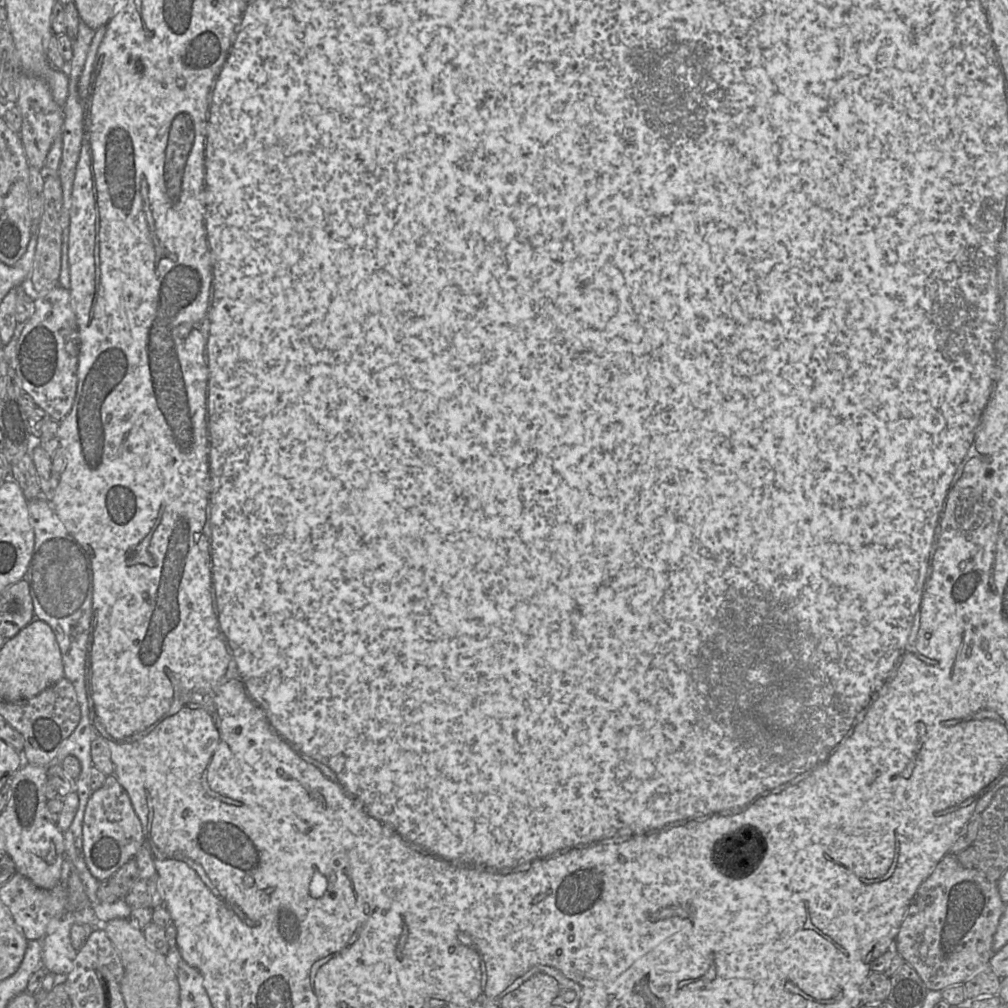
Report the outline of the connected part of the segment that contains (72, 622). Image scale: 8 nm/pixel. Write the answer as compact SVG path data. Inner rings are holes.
M39 498L28 502L30 522L34 529L35 545L32 558L24 580L28 583L33 601L35 619L45 621L54 631L62 656L64 677L74 686L81 708L81 715L89 712L88 708L88 686L80 671L76 671L76 662L86 663L86 641L92 620L92 597L93 597L93 575L103 576L105 565L87 559L83 550L71 536L62 519L58 515L52 501Z

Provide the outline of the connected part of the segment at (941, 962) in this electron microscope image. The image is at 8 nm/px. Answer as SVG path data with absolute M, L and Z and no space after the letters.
M947 853L939 860L932 872L915 892L896 934L894 949L903 957L907 963L909 963L914 968L928 990L942 991L950 986L963 985L975 974L989 966L989 961L993 955L994 934L1003 914L1004 907L1005 903L1000 897L997 883L988 880L979 870L963 867L959 863L957 856L951 853Z

